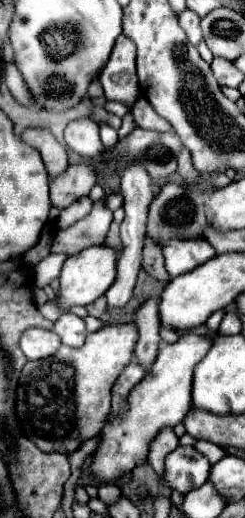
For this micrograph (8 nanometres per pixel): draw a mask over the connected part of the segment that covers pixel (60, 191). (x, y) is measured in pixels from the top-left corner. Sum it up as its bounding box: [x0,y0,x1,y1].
[50,163,96,207]

